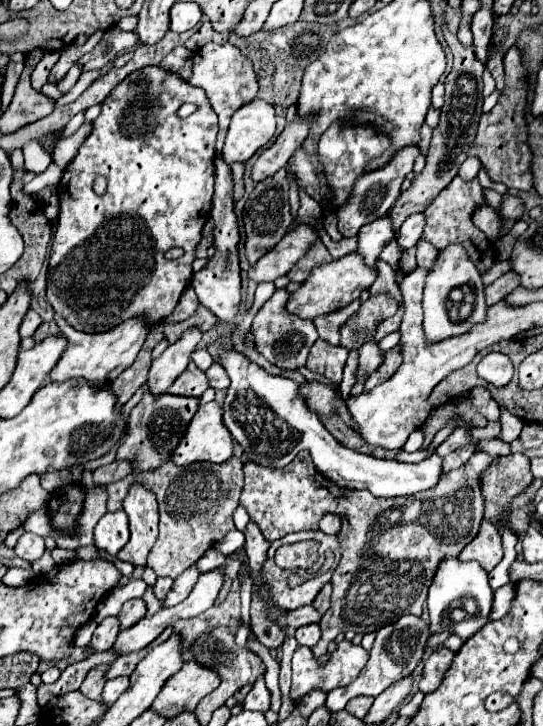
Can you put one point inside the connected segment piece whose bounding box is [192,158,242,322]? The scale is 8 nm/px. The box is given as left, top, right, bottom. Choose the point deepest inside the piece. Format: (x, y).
(217, 286)

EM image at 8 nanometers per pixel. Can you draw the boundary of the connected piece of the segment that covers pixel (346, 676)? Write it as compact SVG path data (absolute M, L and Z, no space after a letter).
M348 640L338 642L336 652L332 654L332 658L328 660L326 666L318 666L312 650L306 648L306 646L300 646L292 656L292 694L290 696L296 700L296 698L308 694L314 688L330 692L330 690L334 690L338 686L346 686L360 674L360 670L366 666L366 662L368 662L368 652L362 646L354 646Z

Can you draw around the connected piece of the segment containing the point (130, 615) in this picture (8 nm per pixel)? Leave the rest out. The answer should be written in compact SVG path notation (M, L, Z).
M142 598L138 600L128 600L124 602L120 614L118 614L118 622L120 622L120 630L126 630L130 626L134 626L138 620L142 620L146 614L146 604Z

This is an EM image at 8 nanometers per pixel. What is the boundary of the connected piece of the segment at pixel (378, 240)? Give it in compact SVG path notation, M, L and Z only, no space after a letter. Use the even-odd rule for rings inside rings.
M384 216L380 220L374 220L372 224L362 226L362 230L358 232L356 238L358 238L356 252L364 258L366 264L370 264L372 268L376 268L376 260L378 260L382 248L386 246L388 240L394 238L390 218Z

